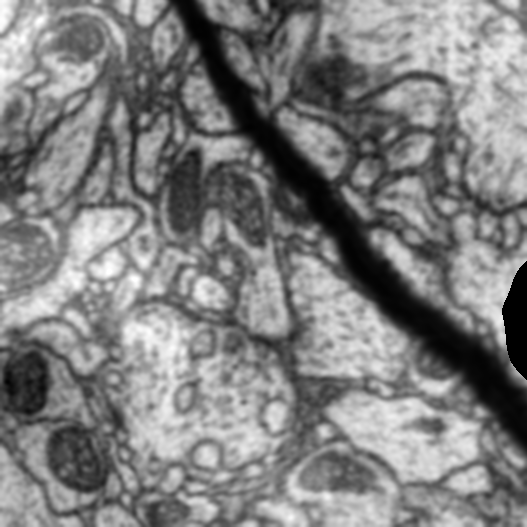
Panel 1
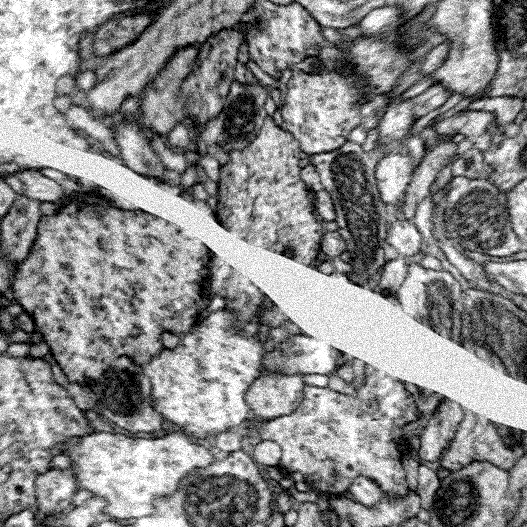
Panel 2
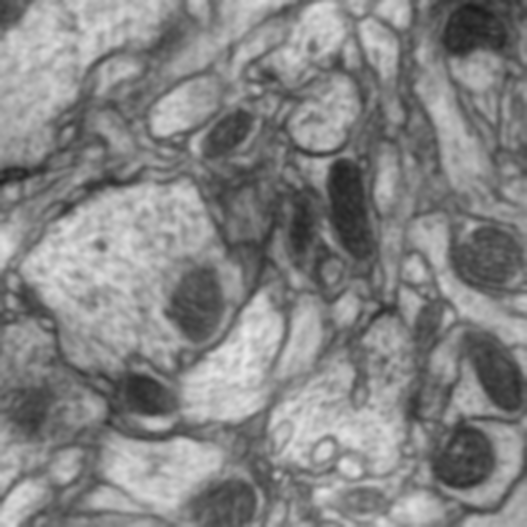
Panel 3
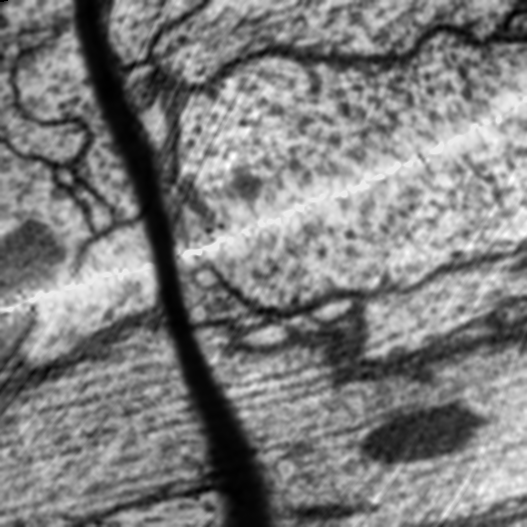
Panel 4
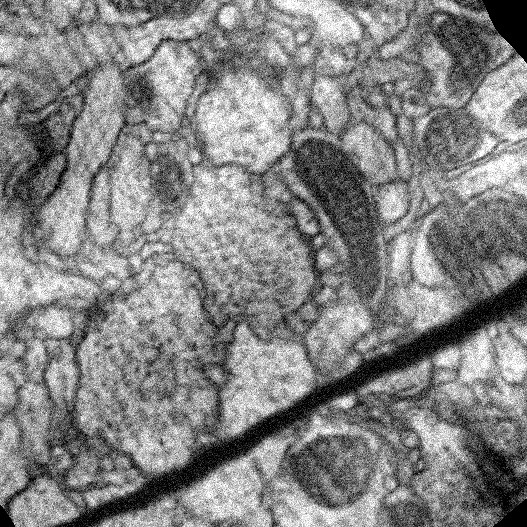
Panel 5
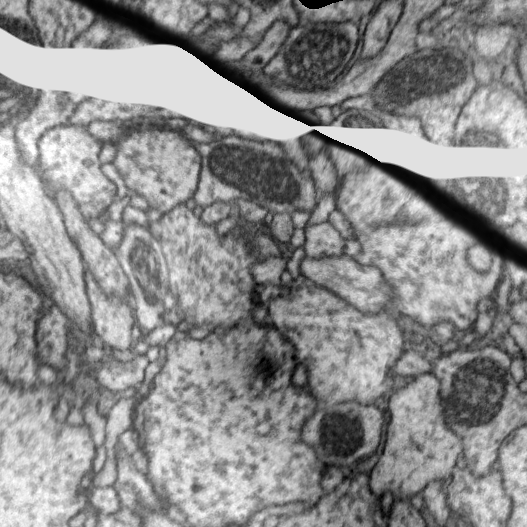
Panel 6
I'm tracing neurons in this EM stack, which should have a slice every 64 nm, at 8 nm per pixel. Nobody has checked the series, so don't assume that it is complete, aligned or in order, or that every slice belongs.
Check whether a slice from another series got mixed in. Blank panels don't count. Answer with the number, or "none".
4

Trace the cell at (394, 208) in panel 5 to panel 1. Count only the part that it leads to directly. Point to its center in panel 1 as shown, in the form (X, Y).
(110, 266)

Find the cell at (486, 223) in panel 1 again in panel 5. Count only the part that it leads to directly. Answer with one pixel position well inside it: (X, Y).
(37, 357)

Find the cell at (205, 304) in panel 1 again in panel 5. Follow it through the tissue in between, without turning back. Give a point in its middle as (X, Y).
(342, 326)

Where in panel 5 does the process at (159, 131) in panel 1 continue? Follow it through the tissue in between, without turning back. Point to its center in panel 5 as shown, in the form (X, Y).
(376, 158)

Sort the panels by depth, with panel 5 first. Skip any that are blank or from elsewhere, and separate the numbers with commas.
5, 2, 6, 3, 1

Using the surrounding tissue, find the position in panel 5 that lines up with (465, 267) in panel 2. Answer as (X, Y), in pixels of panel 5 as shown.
(455, 187)

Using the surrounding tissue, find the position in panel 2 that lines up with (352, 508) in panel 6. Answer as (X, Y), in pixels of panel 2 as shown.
(61, 426)

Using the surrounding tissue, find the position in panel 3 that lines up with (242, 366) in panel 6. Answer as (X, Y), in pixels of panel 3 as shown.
(195, 285)

